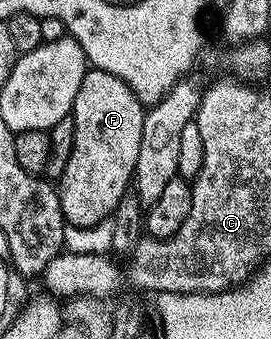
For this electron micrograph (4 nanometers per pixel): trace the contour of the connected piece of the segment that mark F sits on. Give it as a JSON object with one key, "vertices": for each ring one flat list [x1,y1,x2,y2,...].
{"vertices":[[89,69,81,81,81,89,77,89,73,114,73,153,69,153,69,165,65,165,65,173,57,180,59,204,63,210,64,220,70,226,95,227,98,223,110,220,121,197,132,186,137,153,141,153,145,104,136,97,133,89,129,89,129,85,125,85,125,81,121,81,121,77,113,77,113,73,105,73,98,69]]}

